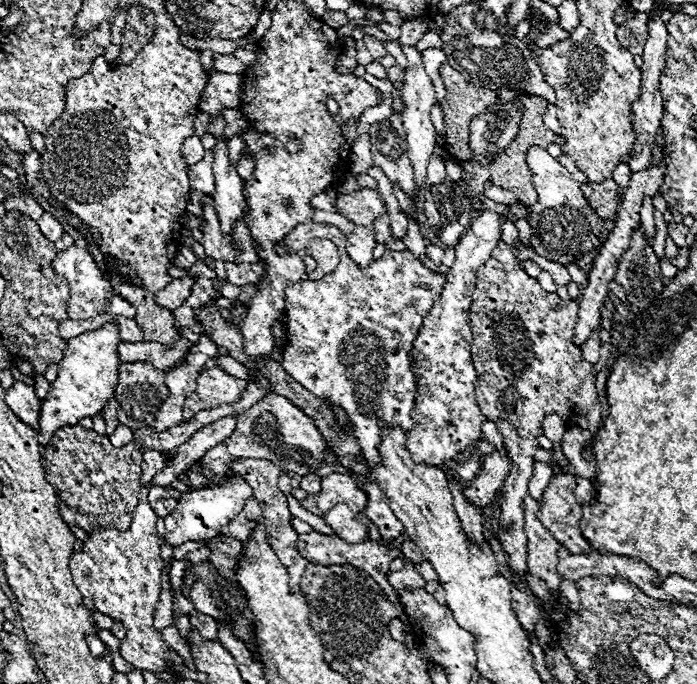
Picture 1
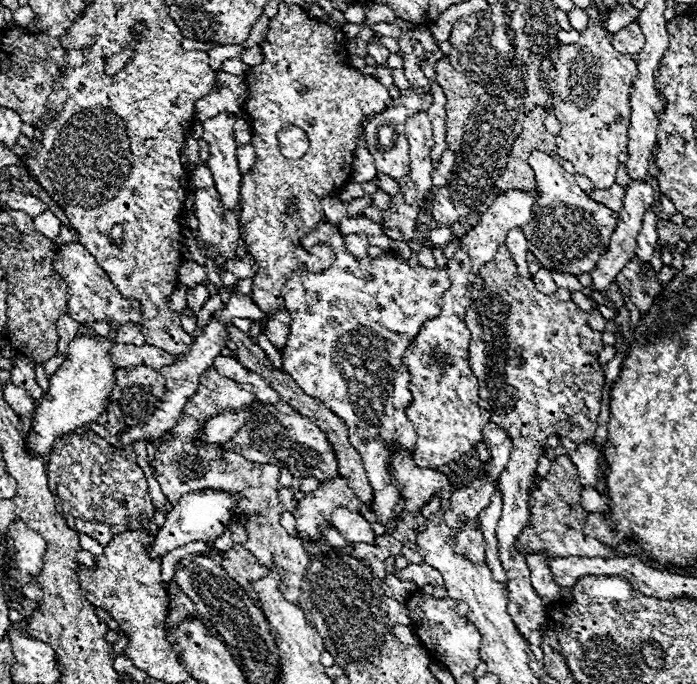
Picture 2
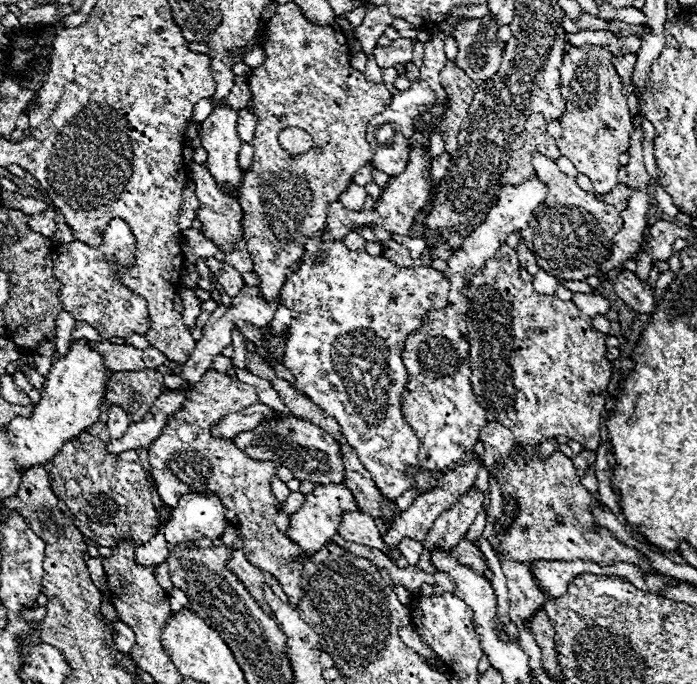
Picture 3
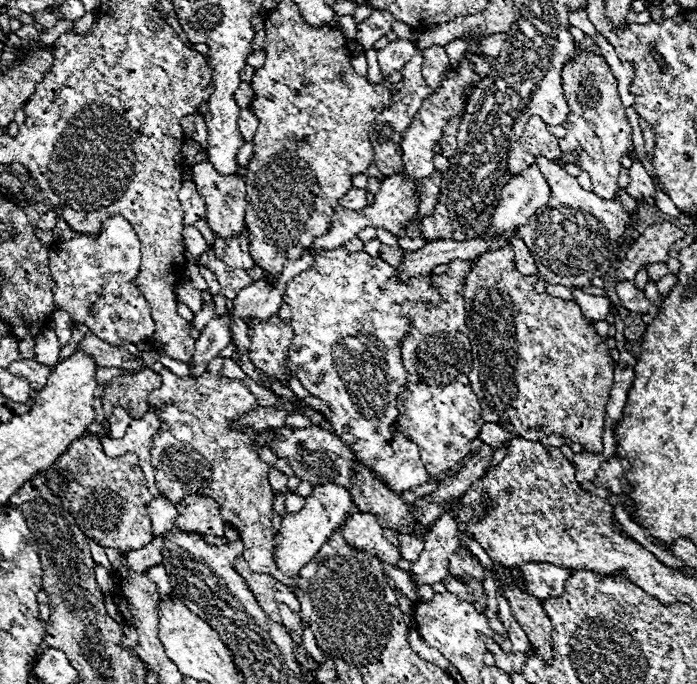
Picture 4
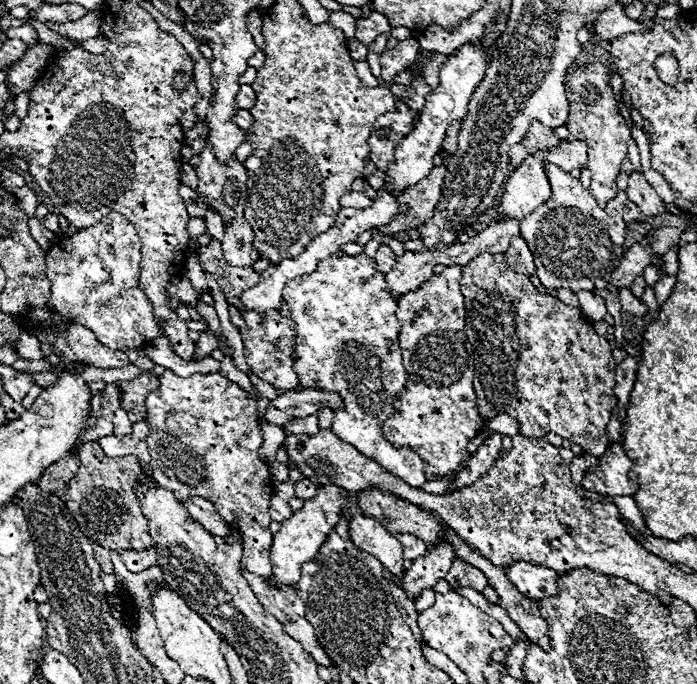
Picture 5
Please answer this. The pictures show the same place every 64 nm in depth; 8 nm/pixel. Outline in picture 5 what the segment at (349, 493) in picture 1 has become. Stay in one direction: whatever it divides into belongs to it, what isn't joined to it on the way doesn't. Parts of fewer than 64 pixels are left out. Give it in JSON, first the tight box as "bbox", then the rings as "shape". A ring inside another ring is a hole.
{"bbox":[266,484,346,586],"shape":[[[334,484],[318,488],[318,494],[310,500],[304,502],[302,510],[296,510],[290,520],[284,520],[280,526],[280,532],[274,534],[272,542],[272,564],[274,564],[274,574],[270,574],[266,580],[274,586],[292,586],[300,578],[300,564],[314,560],[318,554],[322,542],[330,534],[330,530],[336,526],[340,516],[344,514],[346,500],[340,496],[340,488]],[[324,502],[328,502],[328,512],[324,512]]]}

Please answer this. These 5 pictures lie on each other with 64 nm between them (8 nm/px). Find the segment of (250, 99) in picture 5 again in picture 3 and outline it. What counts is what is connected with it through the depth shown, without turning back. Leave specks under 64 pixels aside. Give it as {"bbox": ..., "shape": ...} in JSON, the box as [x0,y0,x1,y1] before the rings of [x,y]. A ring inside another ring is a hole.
{"bbox":[226,76,252,110],"shape":[[[236,76],[236,84],[234,84],[234,88],[230,90],[230,94],[228,94],[226,102],[228,102],[232,108],[242,110],[242,108],[246,108],[246,106],[248,106],[250,98],[252,98],[252,94],[250,94],[250,88],[248,88],[246,78]]]}

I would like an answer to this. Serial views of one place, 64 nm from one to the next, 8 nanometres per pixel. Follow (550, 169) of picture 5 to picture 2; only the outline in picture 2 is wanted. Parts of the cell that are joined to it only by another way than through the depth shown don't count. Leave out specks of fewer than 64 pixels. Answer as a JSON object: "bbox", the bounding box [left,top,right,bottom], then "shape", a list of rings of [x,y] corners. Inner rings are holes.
{"bbox":[524,150,618,276],"shape":[[[532,150],[528,164],[532,166],[536,184],[542,192],[534,206],[534,220],[528,224],[530,228],[524,228],[528,250],[548,270],[558,270],[572,276],[590,272],[598,258],[606,252],[610,234],[614,234],[618,224],[618,214],[608,206],[594,202],[584,190],[578,188],[574,176],[564,172],[564,168],[548,154]]]}

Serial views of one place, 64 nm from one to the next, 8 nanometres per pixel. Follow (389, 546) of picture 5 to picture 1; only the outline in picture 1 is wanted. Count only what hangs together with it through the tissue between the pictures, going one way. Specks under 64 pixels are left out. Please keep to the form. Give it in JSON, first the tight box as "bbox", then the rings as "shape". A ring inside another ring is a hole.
{"bbox":[324,504,368,544],"shape":[[[338,504],[332,510],[328,510],[324,514],[324,520],[344,542],[354,544],[366,540],[368,536],[368,528],[356,520],[356,514],[346,504]]]}

